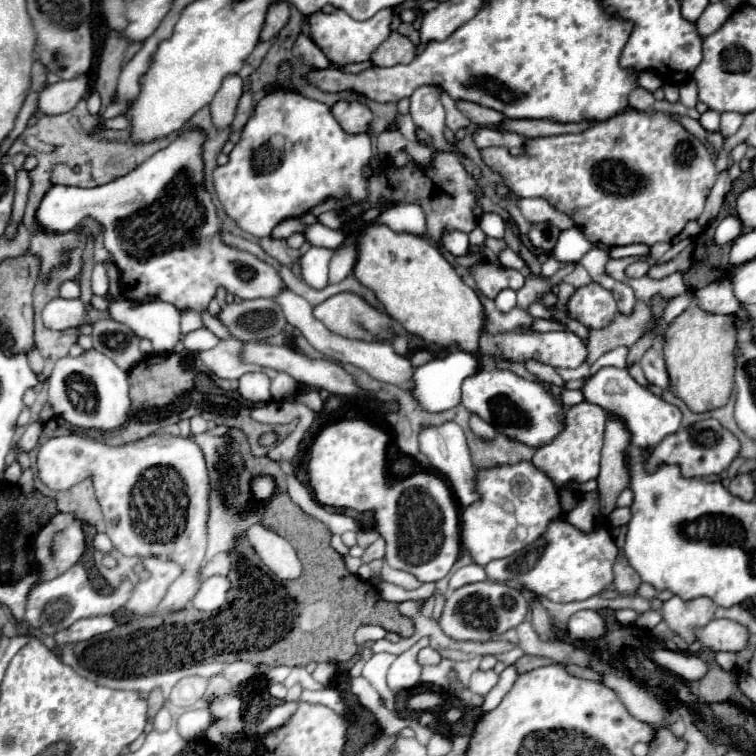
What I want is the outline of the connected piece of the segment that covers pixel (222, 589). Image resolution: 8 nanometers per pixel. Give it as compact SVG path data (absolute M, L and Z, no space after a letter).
M211 576L201 582L201 588L193 598L193 606L197 610L217 610L225 604L227 590L229 590L229 580L225 576Z

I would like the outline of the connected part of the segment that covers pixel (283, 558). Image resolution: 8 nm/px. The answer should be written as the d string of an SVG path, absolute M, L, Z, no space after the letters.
M253 524L247 528L247 538L251 546L257 550L259 558L281 578L293 580L301 574L301 562L297 558L295 548L283 536L263 528L261 524Z

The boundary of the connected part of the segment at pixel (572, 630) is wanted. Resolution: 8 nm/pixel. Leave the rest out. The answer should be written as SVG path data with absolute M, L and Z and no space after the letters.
M581 610L569 620L569 636L573 640L597 640L605 636L605 620L595 610Z

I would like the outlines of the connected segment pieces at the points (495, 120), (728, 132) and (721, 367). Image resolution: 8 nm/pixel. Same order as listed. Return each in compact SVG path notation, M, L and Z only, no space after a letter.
M457 100L455 102L457 108L477 126L497 126L501 120L503 120L503 114L491 110L491 108L485 108L485 106L479 106L475 102L465 102L465 100Z
M723 112L723 114L721 114L721 134L723 134L723 138L733 136L733 134L739 130L741 122L743 122L743 114Z
M699 306L687 308L679 314L663 334L663 354L669 374L669 390L683 400L691 412L709 412L725 406L729 402L733 390L733 374L735 374L735 342L737 342L737 328L731 316L723 314L709 314L703 312Z

